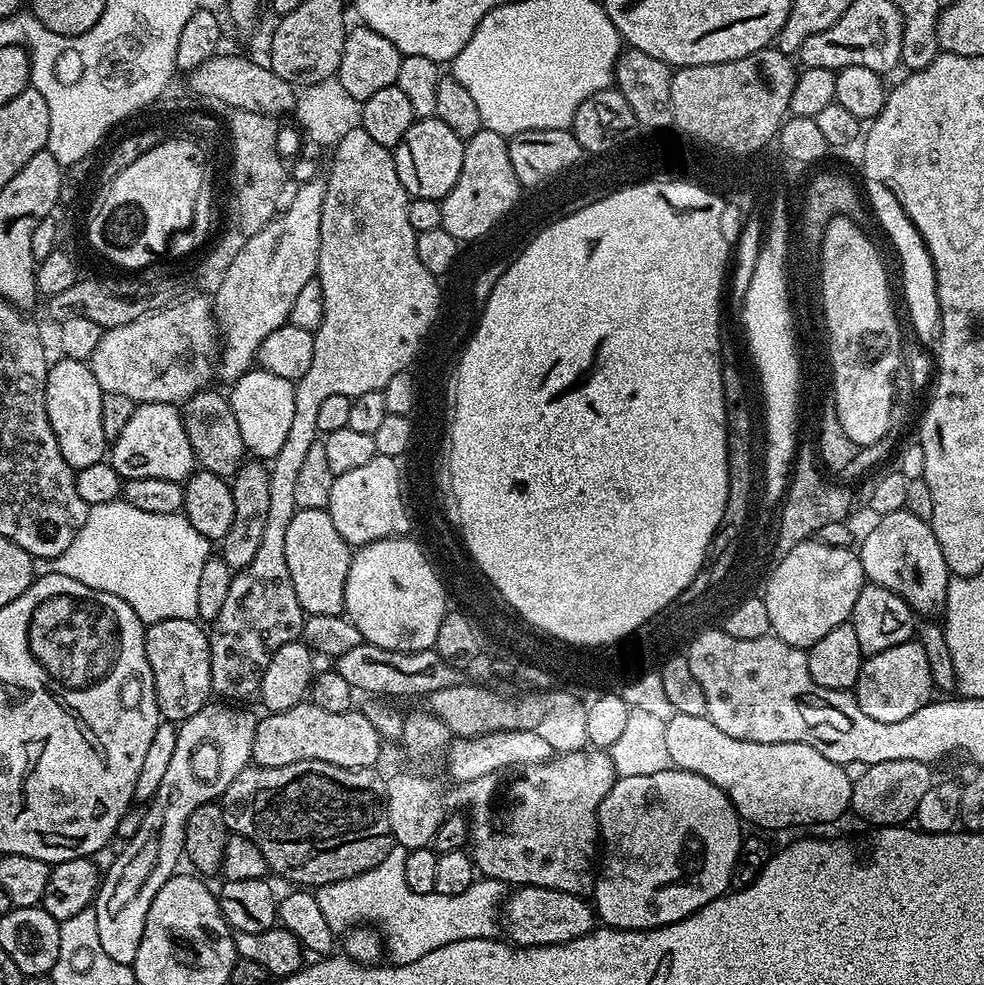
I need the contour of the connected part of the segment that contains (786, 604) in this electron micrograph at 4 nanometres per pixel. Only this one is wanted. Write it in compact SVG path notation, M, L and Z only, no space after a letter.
M816 539L798 542L788 554L780 557L768 593L771 613L771 635L795 648L812 648L818 638L830 634L834 626L842 626L852 619L854 602L862 594L866 577L859 555L852 548L826 546Z

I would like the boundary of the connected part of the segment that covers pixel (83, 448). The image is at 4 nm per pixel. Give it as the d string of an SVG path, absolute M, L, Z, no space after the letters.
M60 358L48 370L46 378L46 414L50 418L50 430L58 438L58 450L73 470L94 466L105 459L110 441L102 430L102 398L104 391L98 386L91 367L83 360Z

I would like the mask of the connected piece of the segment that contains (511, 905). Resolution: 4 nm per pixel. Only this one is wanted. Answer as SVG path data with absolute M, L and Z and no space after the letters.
M520 886L507 893L500 910L500 924L502 932L509 936L505 937L513 945L522 948L554 946L574 942L574 938L582 938L593 931L594 908L583 895L575 892L550 890L542 886Z

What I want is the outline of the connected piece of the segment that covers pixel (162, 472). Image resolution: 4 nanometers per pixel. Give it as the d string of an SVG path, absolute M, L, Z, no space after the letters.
M166 402L137 404L122 434L111 441L110 462L114 470L118 470L121 481L134 478L187 481L197 463L190 438L186 434L181 409L175 404Z

